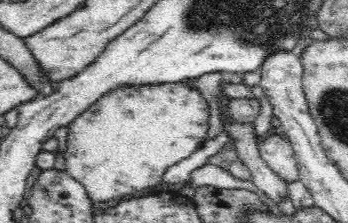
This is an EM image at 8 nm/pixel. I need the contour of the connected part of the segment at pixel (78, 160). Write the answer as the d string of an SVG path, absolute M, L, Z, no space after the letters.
M185 84L122 85L93 103L80 119L69 127L64 153L66 172L79 181L94 202L106 203L120 196L137 196L157 189L170 167L186 160L201 146L206 149L210 106L198 90Z

